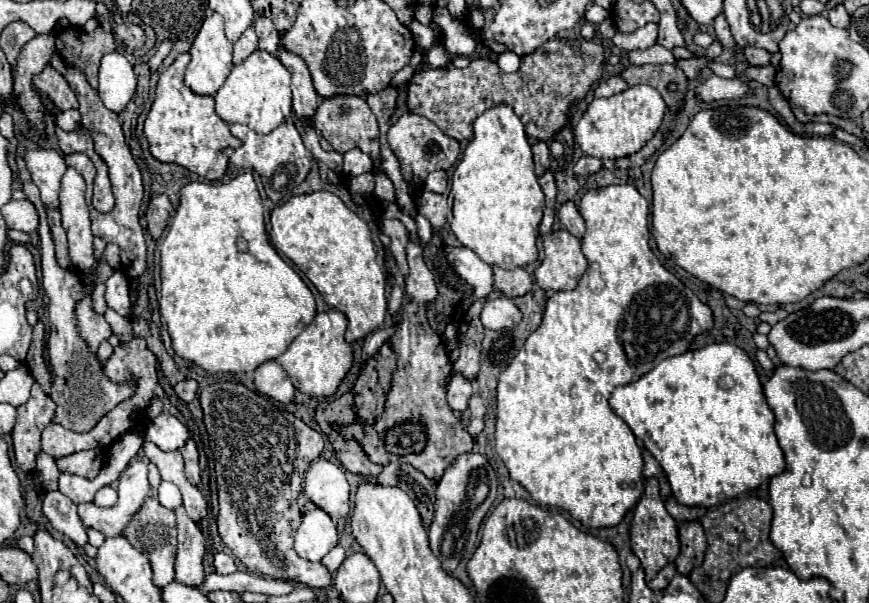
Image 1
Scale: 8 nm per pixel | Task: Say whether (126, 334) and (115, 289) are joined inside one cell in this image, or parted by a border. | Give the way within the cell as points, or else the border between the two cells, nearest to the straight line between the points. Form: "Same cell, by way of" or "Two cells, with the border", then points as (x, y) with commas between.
Two cells, with the border (107, 307), (110, 307), (112, 308), (112, 310), (115, 310), (118, 314), (120, 314), (120, 316), (132, 318)

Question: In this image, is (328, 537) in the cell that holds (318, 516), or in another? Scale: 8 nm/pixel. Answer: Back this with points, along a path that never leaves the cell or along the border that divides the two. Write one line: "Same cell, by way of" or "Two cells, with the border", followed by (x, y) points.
Same cell, by way of (316, 529)

